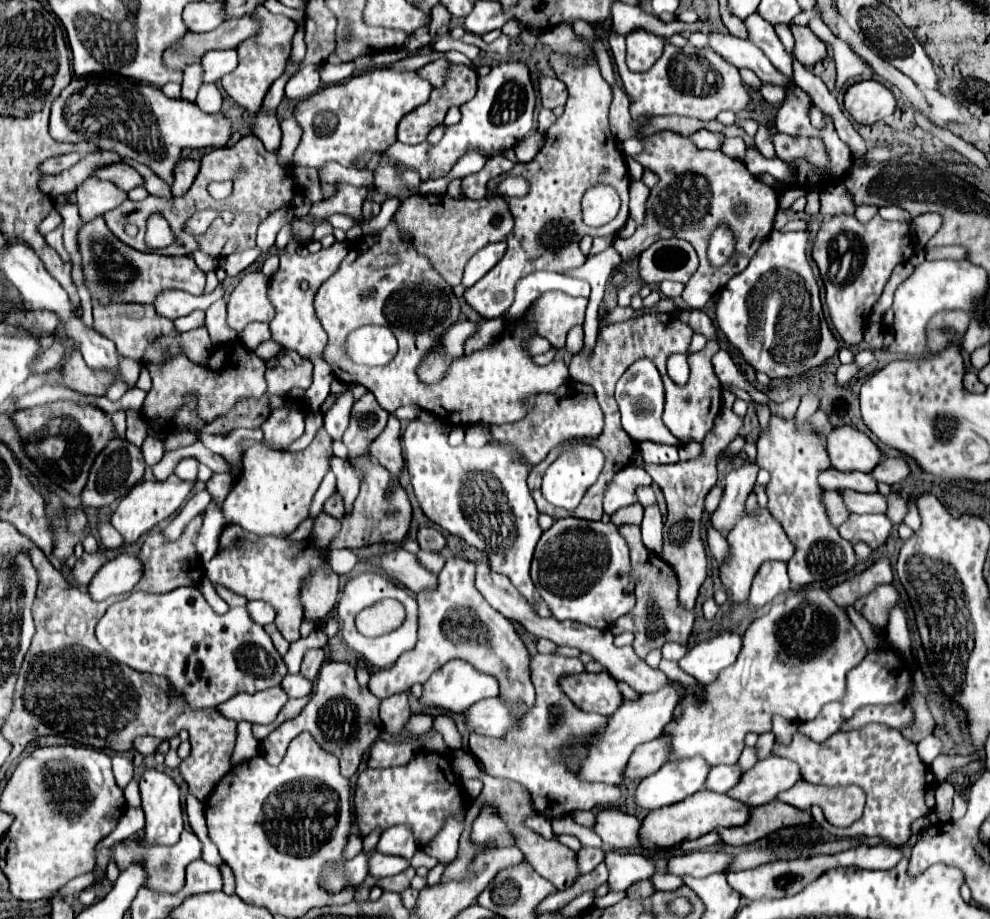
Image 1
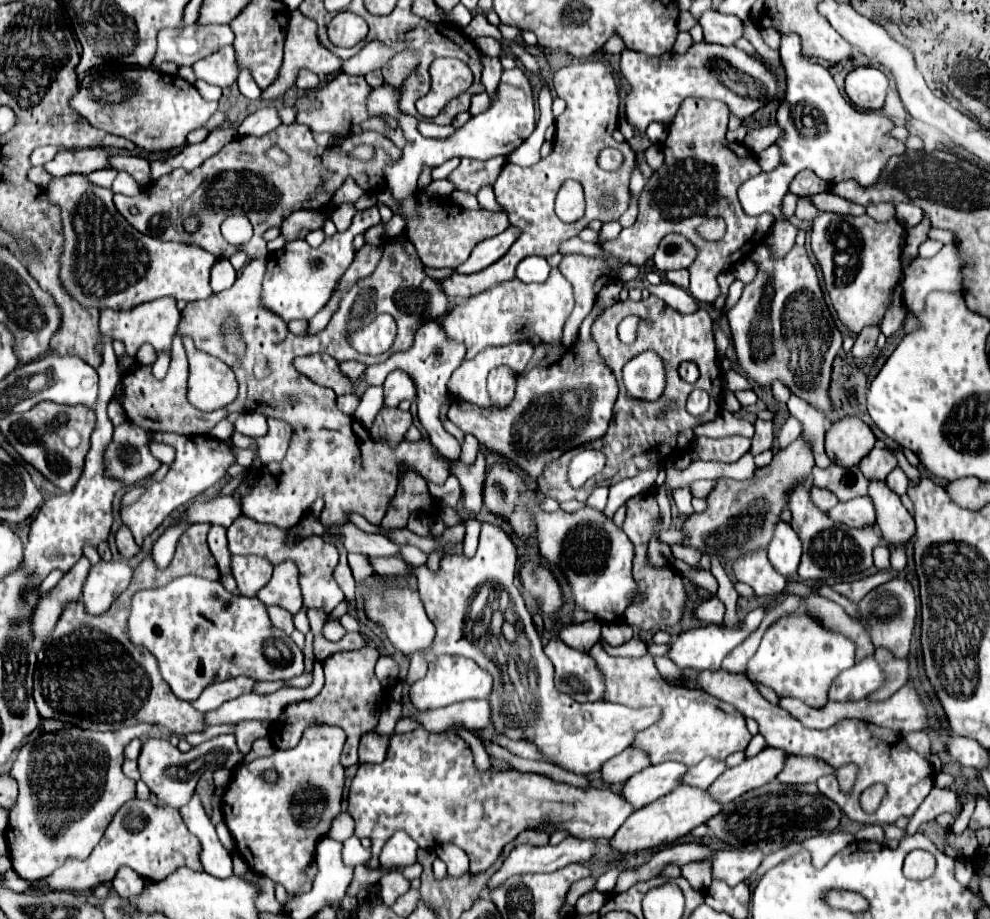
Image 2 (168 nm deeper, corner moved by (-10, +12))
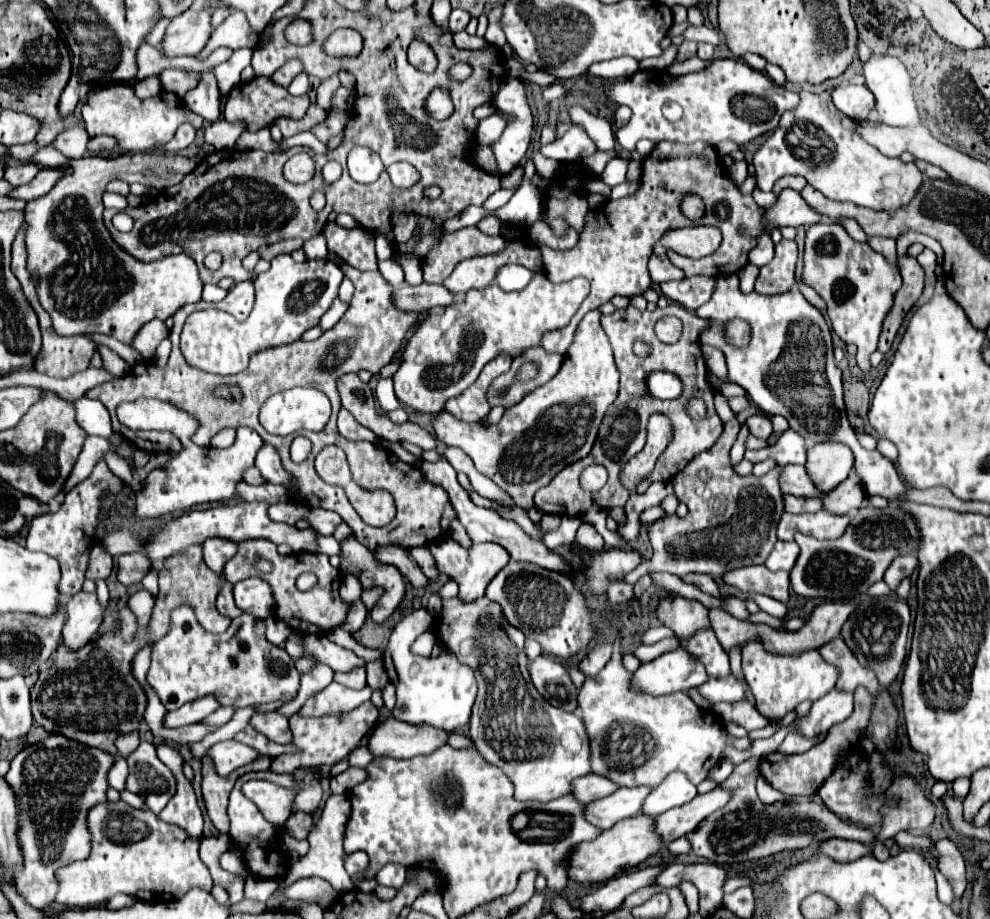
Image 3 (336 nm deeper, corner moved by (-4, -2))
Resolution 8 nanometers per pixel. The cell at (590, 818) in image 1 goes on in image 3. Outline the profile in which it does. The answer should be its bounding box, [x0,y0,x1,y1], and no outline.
[447,733,473,749]

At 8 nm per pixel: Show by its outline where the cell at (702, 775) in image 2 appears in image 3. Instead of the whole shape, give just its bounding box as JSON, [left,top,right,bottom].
[641,771,695,817]

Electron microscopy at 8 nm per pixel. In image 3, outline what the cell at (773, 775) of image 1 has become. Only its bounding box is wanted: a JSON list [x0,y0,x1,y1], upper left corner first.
[655,789,729,843]

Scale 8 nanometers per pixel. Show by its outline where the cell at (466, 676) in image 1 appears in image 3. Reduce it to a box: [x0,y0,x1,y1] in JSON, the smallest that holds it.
[383,607,477,731]

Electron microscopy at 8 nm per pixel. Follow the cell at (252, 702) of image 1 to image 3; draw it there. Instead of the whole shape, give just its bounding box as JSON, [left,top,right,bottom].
[165,695,219,727]

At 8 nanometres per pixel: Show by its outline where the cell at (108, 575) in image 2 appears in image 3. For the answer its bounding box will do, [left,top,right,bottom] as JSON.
[61,593,103,651]

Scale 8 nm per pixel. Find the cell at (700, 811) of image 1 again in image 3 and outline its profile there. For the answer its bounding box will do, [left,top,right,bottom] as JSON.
[567,815,665,883]

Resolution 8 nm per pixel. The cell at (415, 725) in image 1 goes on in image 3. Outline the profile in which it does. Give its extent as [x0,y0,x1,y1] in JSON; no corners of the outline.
[349,745,373,767]

